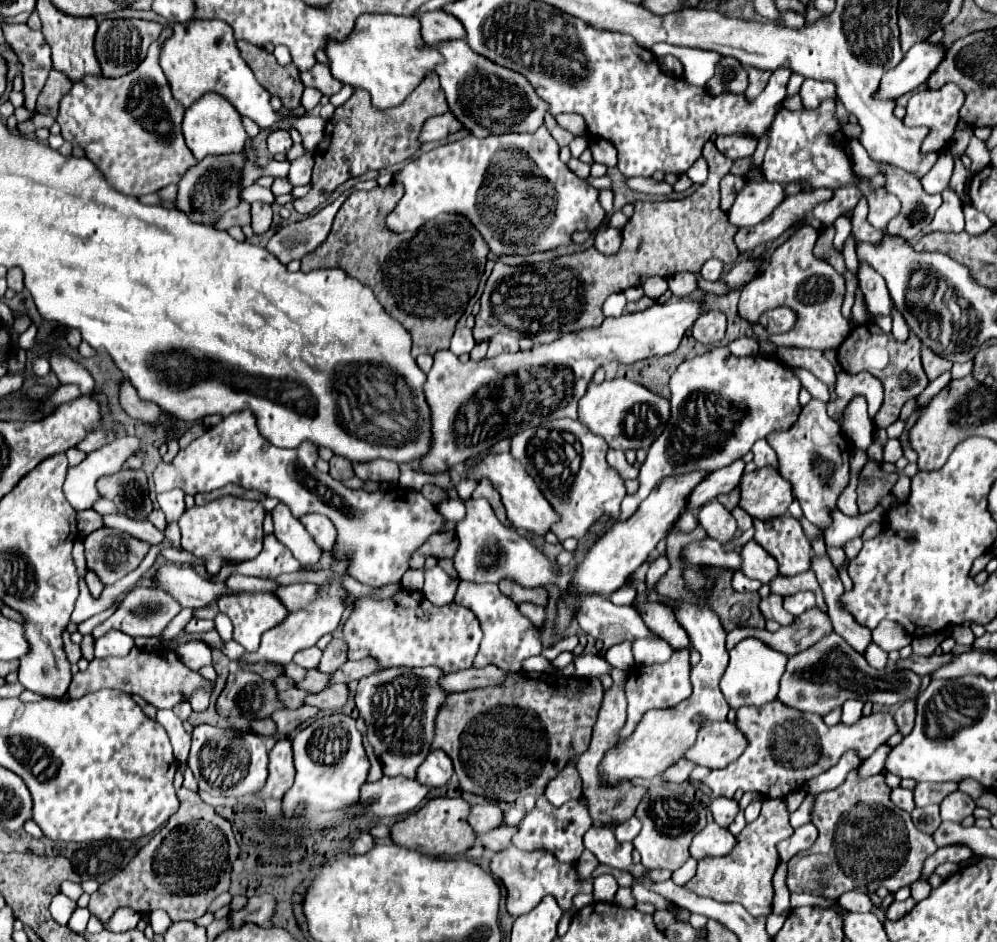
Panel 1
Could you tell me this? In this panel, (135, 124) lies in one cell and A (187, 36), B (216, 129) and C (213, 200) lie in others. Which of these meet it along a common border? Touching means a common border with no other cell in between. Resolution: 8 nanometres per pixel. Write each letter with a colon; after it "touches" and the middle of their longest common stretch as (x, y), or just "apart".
A: touches (167, 79)
B: touches (184, 138)
C: touches (185, 171)

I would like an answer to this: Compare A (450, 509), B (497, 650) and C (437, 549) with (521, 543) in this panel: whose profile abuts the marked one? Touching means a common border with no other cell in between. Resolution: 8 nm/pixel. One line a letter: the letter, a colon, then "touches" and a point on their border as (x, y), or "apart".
A: touches (465, 513)
B: touches (478, 582)
C: touches (457, 543)

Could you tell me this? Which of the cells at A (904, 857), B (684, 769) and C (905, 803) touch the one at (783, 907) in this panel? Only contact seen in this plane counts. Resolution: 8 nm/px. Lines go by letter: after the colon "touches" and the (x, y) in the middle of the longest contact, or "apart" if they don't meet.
A: touches (785, 879)
B: apart
C: apart

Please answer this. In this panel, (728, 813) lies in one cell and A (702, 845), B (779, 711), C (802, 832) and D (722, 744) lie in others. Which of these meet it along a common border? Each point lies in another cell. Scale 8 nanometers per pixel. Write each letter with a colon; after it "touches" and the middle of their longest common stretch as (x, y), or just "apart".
A: touches (720, 824)
B: touches (723, 796)
C: apart
D: apart

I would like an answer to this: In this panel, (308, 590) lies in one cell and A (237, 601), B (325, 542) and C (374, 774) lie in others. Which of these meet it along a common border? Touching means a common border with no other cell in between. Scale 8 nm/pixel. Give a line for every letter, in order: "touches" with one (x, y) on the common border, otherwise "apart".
A: touches (281, 601)
B: apart
C: apart

